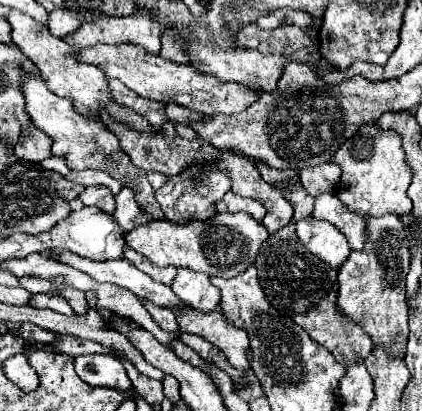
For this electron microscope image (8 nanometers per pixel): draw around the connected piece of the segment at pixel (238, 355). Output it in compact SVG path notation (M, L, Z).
M188 308L188 312L184 312L184 316L176 316L176 320L182 332L200 334L208 342L218 346L234 368L244 372L252 370L250 360L246 356L246 350L250 346L248 334L242 328L228 322L220 310L200 316L200 312L192 312L192 308Z

